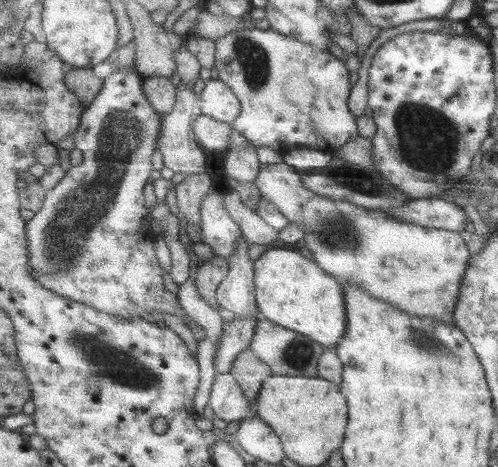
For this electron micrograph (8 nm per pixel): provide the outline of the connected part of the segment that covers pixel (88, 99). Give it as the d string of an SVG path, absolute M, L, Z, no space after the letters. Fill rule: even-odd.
M72 67L66 73L65 82L69 90L72 90L79 97L82 107L86 110L101 92L104 79L95 74L93 67Z

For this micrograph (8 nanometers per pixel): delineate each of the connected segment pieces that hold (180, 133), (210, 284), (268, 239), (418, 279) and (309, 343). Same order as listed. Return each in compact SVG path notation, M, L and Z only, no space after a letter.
M182 82L178 87L176 107L163 116L164 128L160 134L158 149L164 154L166 167L177 173L192 175L205 173L207 170L207 154L193 128L194 122L203 114L199 100L200 96L193 91L193 85Z
M217 256L213 260L209 260L209 262L203 262L199 268L199 273L197 273L197 290L217 310L220 305L217 300L217 290L221 282L225 281L230 268L227 259L227 257Z
M237 192L224 193L225 208L242 228L244 238L250 244L274 246L279 241L279 231L270 226L255 209L243 203Z
M283 160L274 164L262 164L259 174L256 176L254 181L258 184L258 187L262 192L262 196L273 202L275 206L277 206L277 208L279 208L279 210L287 216L290 223L299 224L299 226L303 227L303 230L305 230L305 240L303 240L303 242L305 242L305 248L312 253L313 259L320 264L321 268L327 270L331 276L335 276L341 284L355 284L355 286L369 288L369 292L371 292L373 296L381 298L381 300L389 301L393 306L397 305L400 309L403 309L405 312L411 313L412 315L422 317L432 316L437 320L456 324L456 321L454 320L454 310L456 309L461 286L463 286L463 280L465 280L465 272L467 272L467 268L469 268L472 256L471 250L467 245L467 241L463 239L460 232L444 230L441 228L425 228L417 224L397 221L397 219L393 219L393 217L391 217L388 213L380 210L363 208L362 206L352 204L351 202L345 200L331 200L328 196L319 196L316 192L309 190L303 184L302 176L303 172L297 170L297 168L287 164Z
M262 317L257 323L256 333L252 342L253 352L272 368L273 375L319 376L319 363L327 348L309 336L295 330L289 330L272 320Z

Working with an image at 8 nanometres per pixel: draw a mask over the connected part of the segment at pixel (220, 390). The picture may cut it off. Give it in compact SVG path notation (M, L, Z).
M232 372L218 373L215 377L210 405L216 415L227 422L237 422L254 414L252 402Z

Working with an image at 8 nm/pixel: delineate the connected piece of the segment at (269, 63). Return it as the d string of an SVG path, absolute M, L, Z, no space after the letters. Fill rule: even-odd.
M261 24L230 32L216 41L215 67L218 78L228 84L242 102L242 113L233 127L255 147L267 146L285 154L290 148L304 146L333 154L347 141L360 135L358 117L348 103L353 86L350 70L333 53L317 50L312 44L305 44Z

